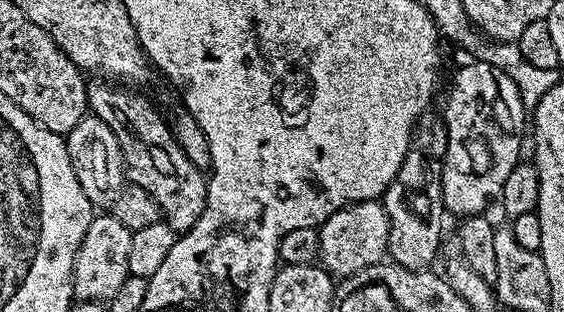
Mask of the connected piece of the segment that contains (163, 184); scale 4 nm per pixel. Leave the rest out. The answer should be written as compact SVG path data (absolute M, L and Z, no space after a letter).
M95 79L87 86L87 107L116 136L123 152L126 180L144 189L155 200L161 220L174 233L188 233L193 223L201 219L201 211L205 211L207 177L204 170L189 163L185 151L181 151L175 136L171 134L165 117L163 121L162 115L145 98L135 93L138 92Z

